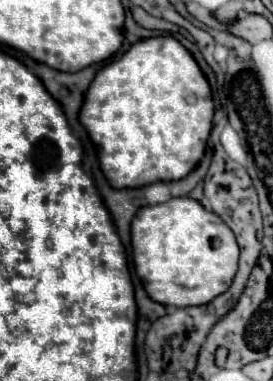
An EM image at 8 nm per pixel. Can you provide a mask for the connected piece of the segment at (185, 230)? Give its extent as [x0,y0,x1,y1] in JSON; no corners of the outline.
[131,196,239,306]

